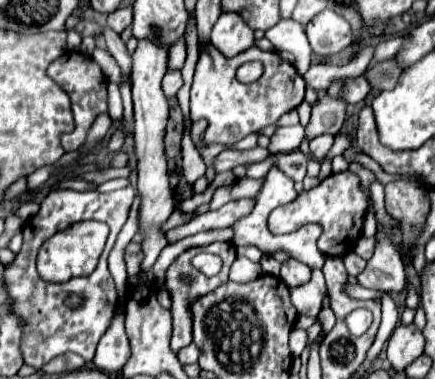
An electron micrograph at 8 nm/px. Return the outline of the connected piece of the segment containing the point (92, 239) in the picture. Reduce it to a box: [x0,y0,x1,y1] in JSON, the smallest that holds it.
[38,222,108,282]

